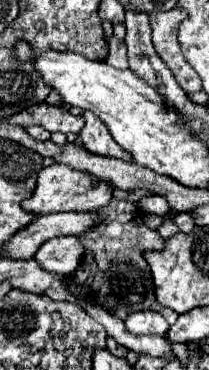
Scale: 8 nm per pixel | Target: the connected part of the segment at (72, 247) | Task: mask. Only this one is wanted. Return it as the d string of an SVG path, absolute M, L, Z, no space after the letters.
M68 235L68 237L54 237L52 241L40 245L40 249L34 255L34 261L42 265L42 269L64 275L76 271L82 255L84 247L80 245L80 241Z

